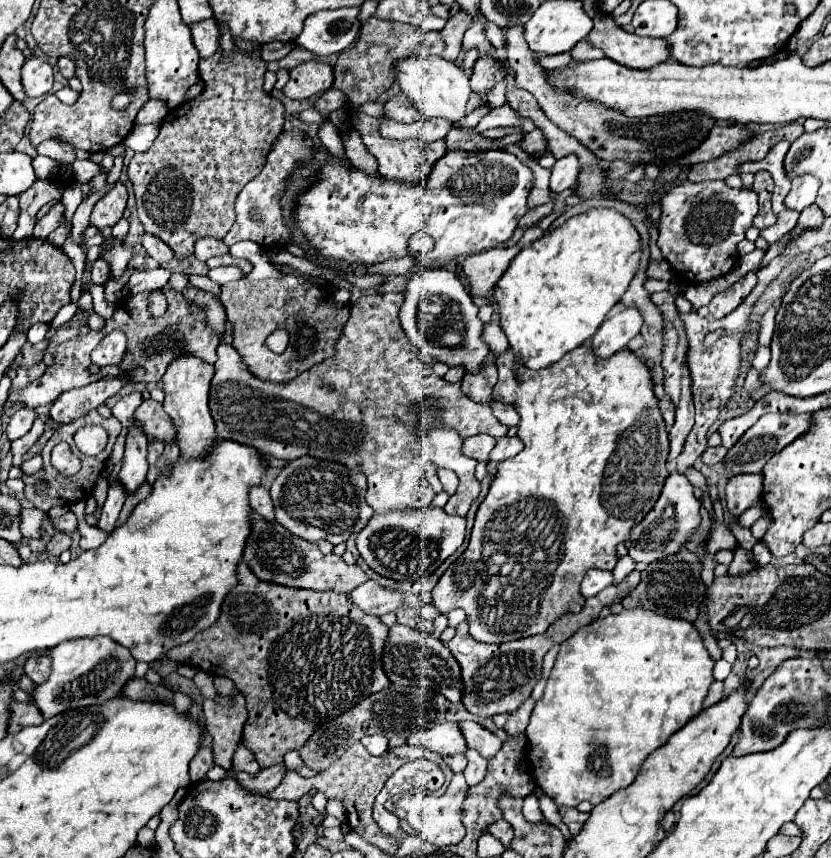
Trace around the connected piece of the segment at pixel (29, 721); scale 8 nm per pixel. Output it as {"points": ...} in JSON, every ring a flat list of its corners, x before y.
{"points":[[14,703,10,711,12,711,12,717,10,717,8,733,16,733,24,727,40,725,44,721,44,717,40,715,40,709,34,703]]}

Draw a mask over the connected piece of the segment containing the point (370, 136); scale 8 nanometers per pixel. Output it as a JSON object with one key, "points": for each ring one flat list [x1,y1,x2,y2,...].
{"points":[[356,113,354,125,358,127,364,145,368,151,378,159,378,171,390,179,398,181,412,181,412,183,426,183,434,163,444,155,446,151,446,139,434,141,434,143,422,143,420,139,410,139,410,141,394,141,394,139,384,139,380,135,380,123,384,117,370,117,364,113]]}

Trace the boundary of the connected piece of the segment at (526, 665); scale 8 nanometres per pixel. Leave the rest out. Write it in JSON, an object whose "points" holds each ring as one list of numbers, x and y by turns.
{"points":[[606,587,600,591,600,595,588,597,584,603,584,609,574,615,562,615,556,623,548,627,546,633,534,635,534,637,524,637,512,643,502,643,502,645,488,645,488,643,478,643,470,633,468,633,468,621,460,623,456,627,454,639,448,643,448,649,452,651,454,659,462,667,462,681,464,681,464,699,462,705,480,717,494,717,498,713,512,713,516,711,528,697,534,685,542,679,542,659,550,651,550,647,560,645,566,641,570,635,576,633,582,625,592,623,598,619,600,611,604,605,612,603,616,597,616,587]]}

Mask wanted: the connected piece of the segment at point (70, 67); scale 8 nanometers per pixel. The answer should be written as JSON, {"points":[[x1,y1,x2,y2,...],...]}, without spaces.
{"points":[[60,57,57,62,57,67,60,73,64,76,64,79,72,79,76,75,76,69,74,69,74,61,68,59,68,57]]}

